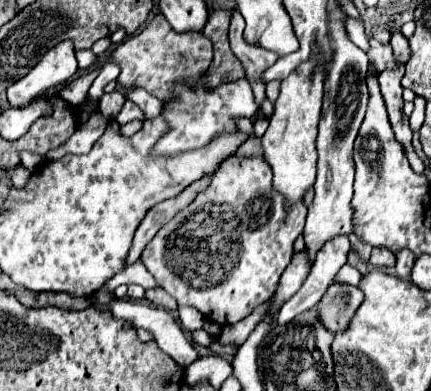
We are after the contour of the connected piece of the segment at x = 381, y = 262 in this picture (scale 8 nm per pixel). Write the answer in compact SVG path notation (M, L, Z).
M373 247L373 253L371 253L371 259L369 263L377 269L383 269L383 267L395 267L395 255L385 249L385 247Z

